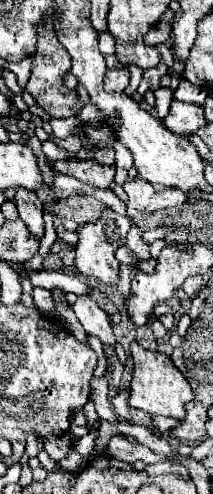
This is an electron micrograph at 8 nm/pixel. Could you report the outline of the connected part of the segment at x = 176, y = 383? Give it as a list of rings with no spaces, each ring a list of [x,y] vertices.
[[[137,342],[131,344],[131,356],[135,362],[135,372],[129,390],[129,406],[139,408],[147,414],[159,414],[159,416],[171,416],[175,420],[183,420],[185,404],[193,400],[193,390],[189,382],[181,376],[181,372],[175,368],[171,358],[161,352],[145,350]]]

